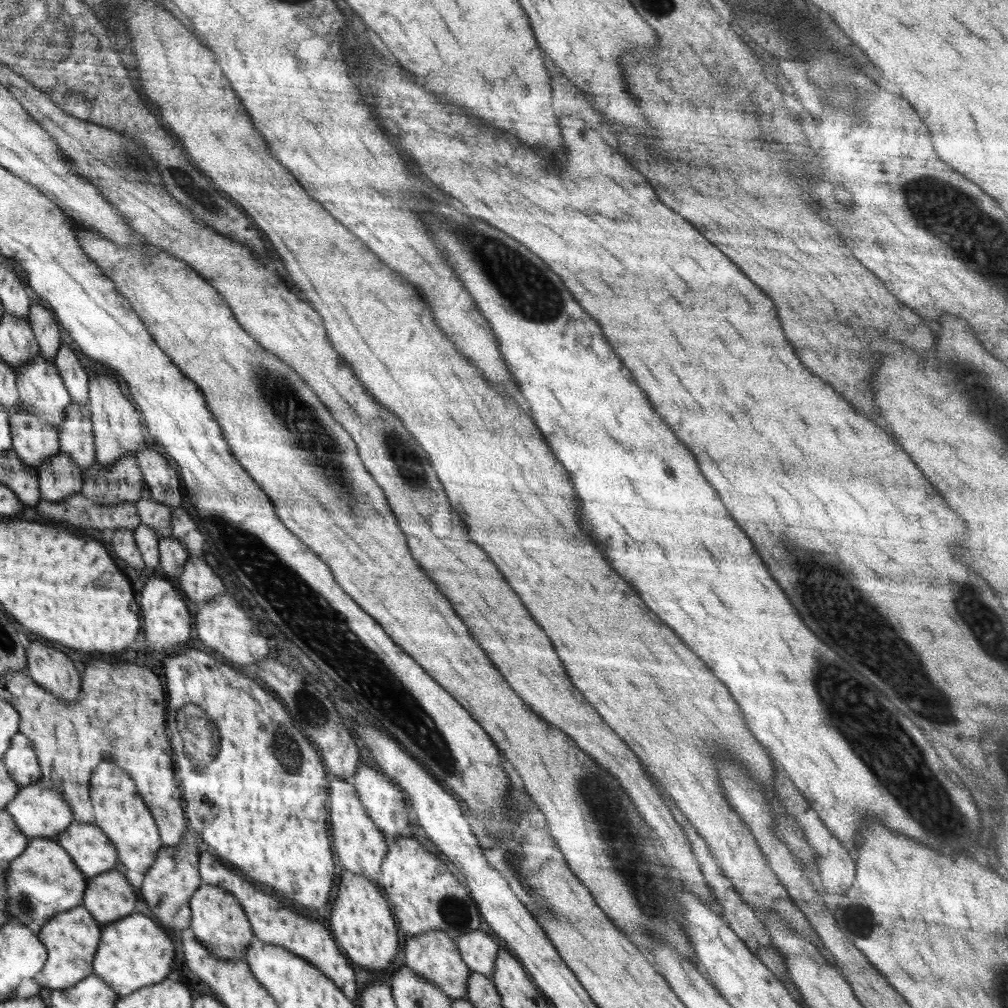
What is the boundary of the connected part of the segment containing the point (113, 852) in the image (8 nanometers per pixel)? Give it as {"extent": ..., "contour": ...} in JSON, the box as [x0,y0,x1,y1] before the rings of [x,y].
{"extent":[55,821,118,880],"contour":[[[74,821],[55,838],[69,852],[87,880],[118,866],[117,848],[101,827],[95,824]]]}

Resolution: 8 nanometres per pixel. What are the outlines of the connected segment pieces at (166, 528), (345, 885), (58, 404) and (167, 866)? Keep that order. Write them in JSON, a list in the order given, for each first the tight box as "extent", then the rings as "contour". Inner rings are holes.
[{"extent":[136,488,172,538],"contour":[[[145,488],[144,496],[140,501],[136,502],[138,508],[138,516],[142,520],[141,524],[148,526],[154,530],[154,534],[160,538],[171,536],[172,532],[172,516],[168,506],[156,502],[150,498],[150,490]]]},{"extent":[330,869,398,974],"contour":[[[341,869],[340,891],[336,902],[332,907],[330,924],[333,930],[331,934],[342,952],[358,964],[368,974],[386,974],[386,970],[392,966],[392,960],[398,954],[397,923],[392,918],[392,912],[388,906],[377,882],[370,882],[366,876],[358,876],[350,870]]]},{"extent":[16,356,72,427],"contour":[[[38,356],[28,366],[22,366],[16,374],[20,404],[29,407],[29,414],[52,422],[56,427],[62,424],[72,398],[55,362]]]},{"extent":[140,838,201,930],"contour":[[[184,838],[176,846],[162,847],[157,852],[152,868],[144,874],[140,894],[148,904],[152,914],[158,918],[161,927],[172,930],[186,930],[191,922],[189,900],[200,888],[201,878],[198,872],[200,851],[196,844],[189,846]]]}]

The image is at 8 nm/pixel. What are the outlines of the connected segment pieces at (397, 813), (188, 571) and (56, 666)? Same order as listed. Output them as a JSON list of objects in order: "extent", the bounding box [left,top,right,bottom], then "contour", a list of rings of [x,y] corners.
[{"extent":[351,764,409,843],"contour":[[[360,764],[351,782],[366,814],[388,843],[409,832],[405,793],[395,783],[365,764]]]},{"extent":[177,556,226,611],"contour":[[[188,556],[177,585],[192,611],[202,608],[206,602],[222,596],[226,591],[222,580],[216,578],[216,573],[200,556]]]},{"extent":[26,642,80,702],"contour":[[[31,642],[29,669],[26,672],[37,686],[50,690],[50,694],[66,702],[80,697],[80,676],[70,658],[42,642]]]}]

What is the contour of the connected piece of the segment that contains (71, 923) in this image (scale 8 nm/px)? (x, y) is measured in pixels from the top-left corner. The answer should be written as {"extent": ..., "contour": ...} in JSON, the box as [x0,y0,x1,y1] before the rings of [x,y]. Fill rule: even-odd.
{"extent":[38,905,100,990],"contour":[[[84,905],[57,914],[38,932],[41,942],[49,949],[49,960],[42,969],[40,979],[43,987],[54,990],[69,989],[93,974],[93,962],[96,960],[97,949],[100,948],[100,930],[96,926],[96,919]]]}

